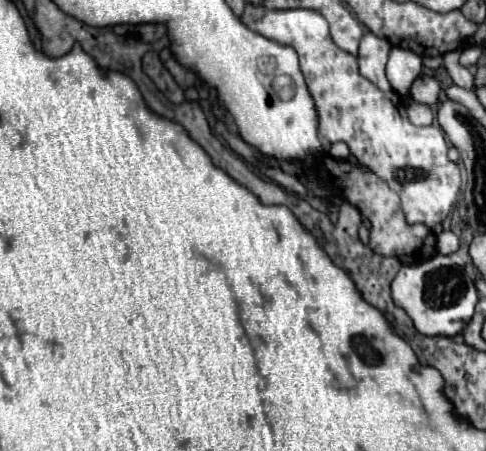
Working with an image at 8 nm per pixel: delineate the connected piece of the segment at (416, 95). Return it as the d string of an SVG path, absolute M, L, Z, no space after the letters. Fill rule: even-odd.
M421 74L413 84L411 84L411 98L419 104L435 104L439 100L441 92L441 82L433 74Z

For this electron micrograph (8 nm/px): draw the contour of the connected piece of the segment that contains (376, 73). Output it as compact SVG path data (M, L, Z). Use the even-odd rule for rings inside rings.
M367 32L359 46L359 72L371 80L379 90L387 92L389 80L385 76L385 64L389 58L389 42L385 38L379 38L371 32Z

